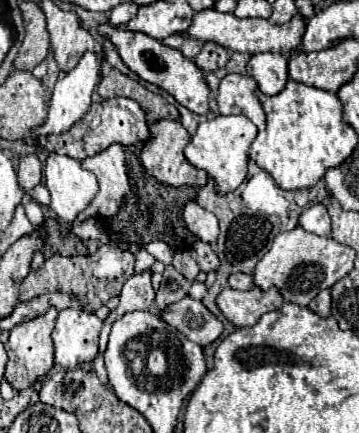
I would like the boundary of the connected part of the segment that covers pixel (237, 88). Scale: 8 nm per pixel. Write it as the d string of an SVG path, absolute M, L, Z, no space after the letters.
M229 73L219 83L217 103L221 115L245 115L259 129L265 129L265 113L261 109L259 99L255 97L257 83L249 75Z

